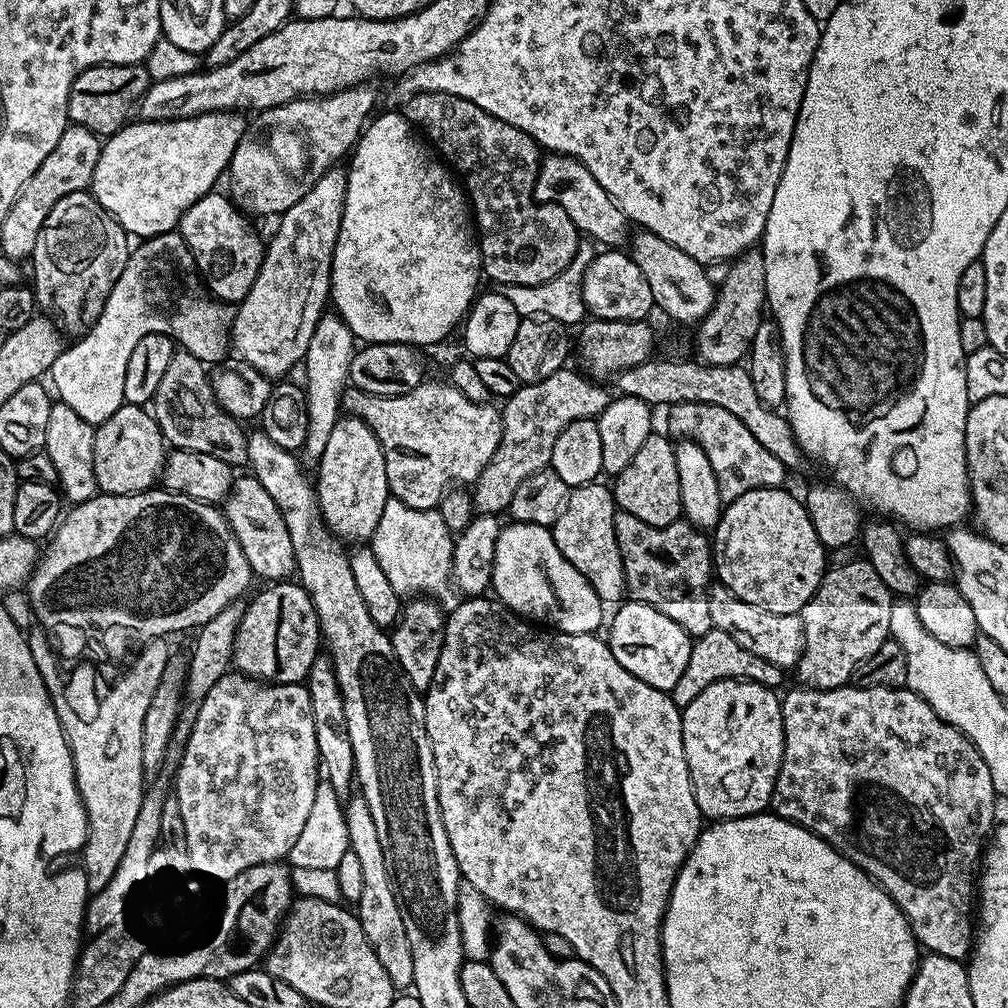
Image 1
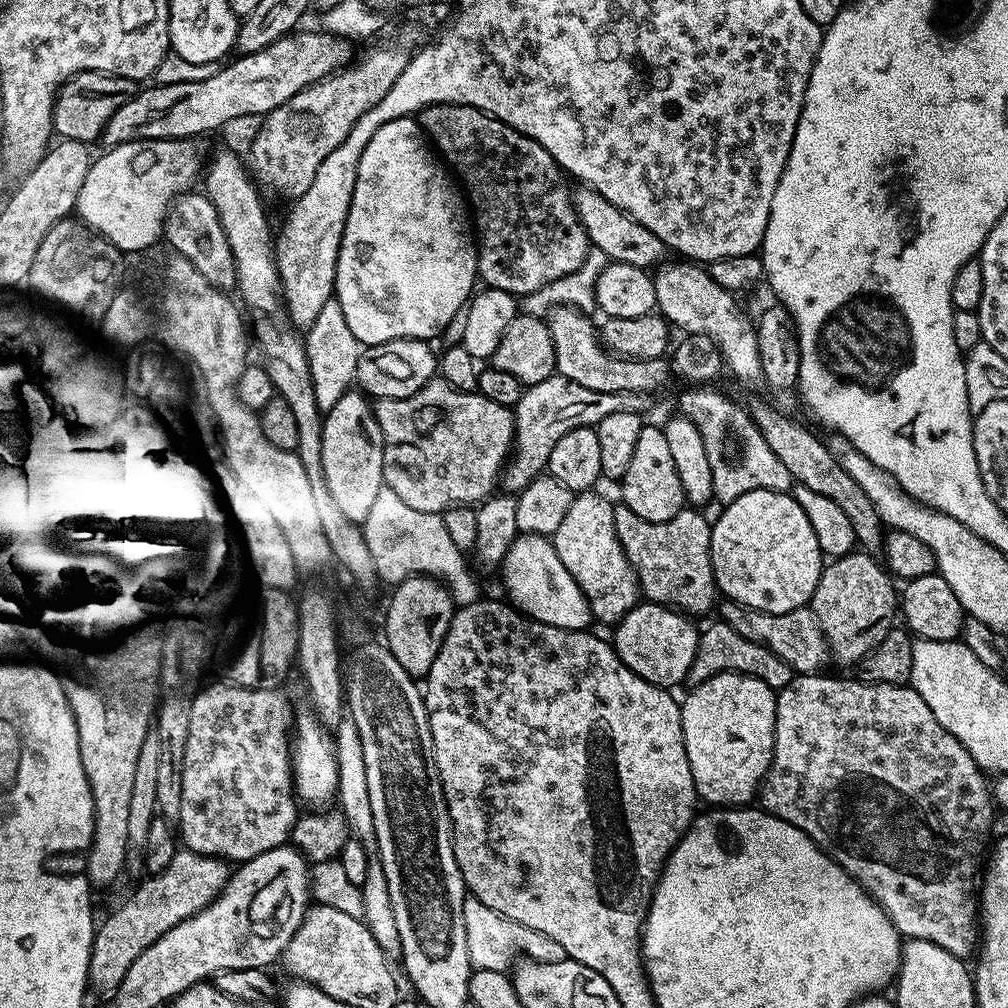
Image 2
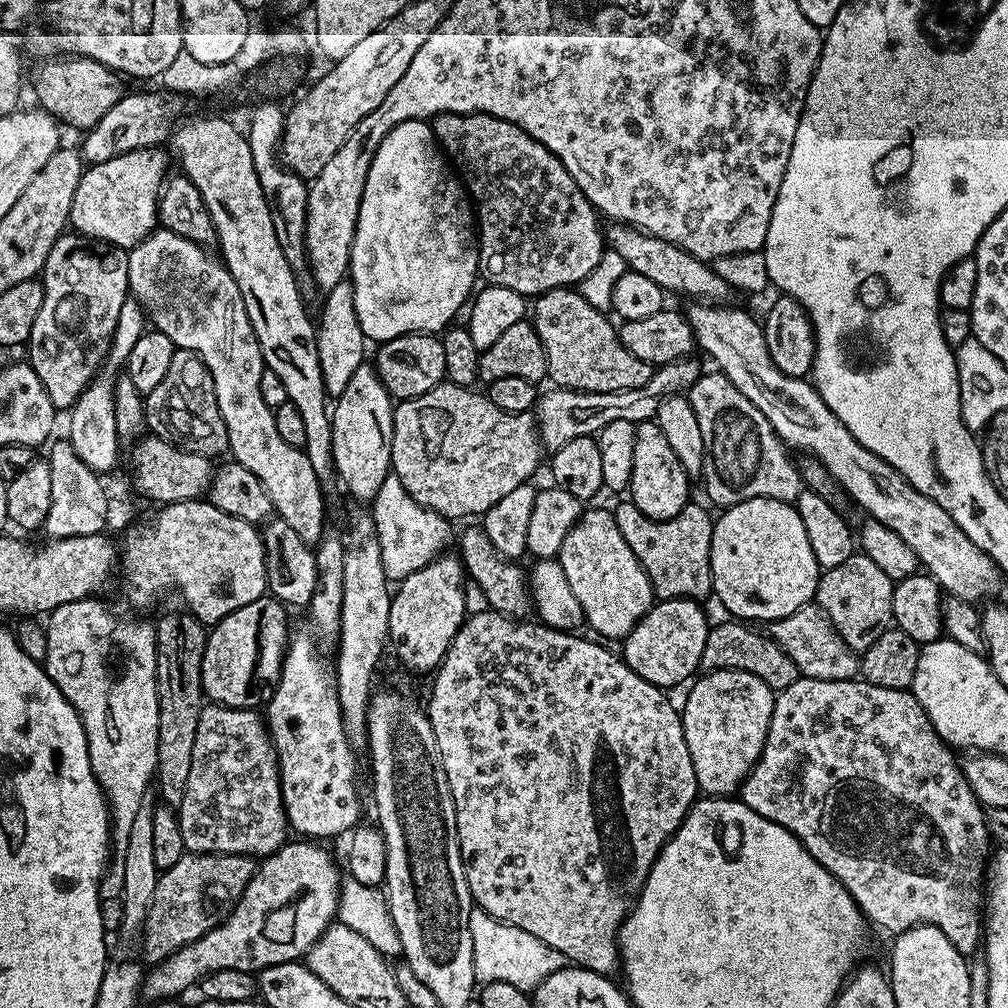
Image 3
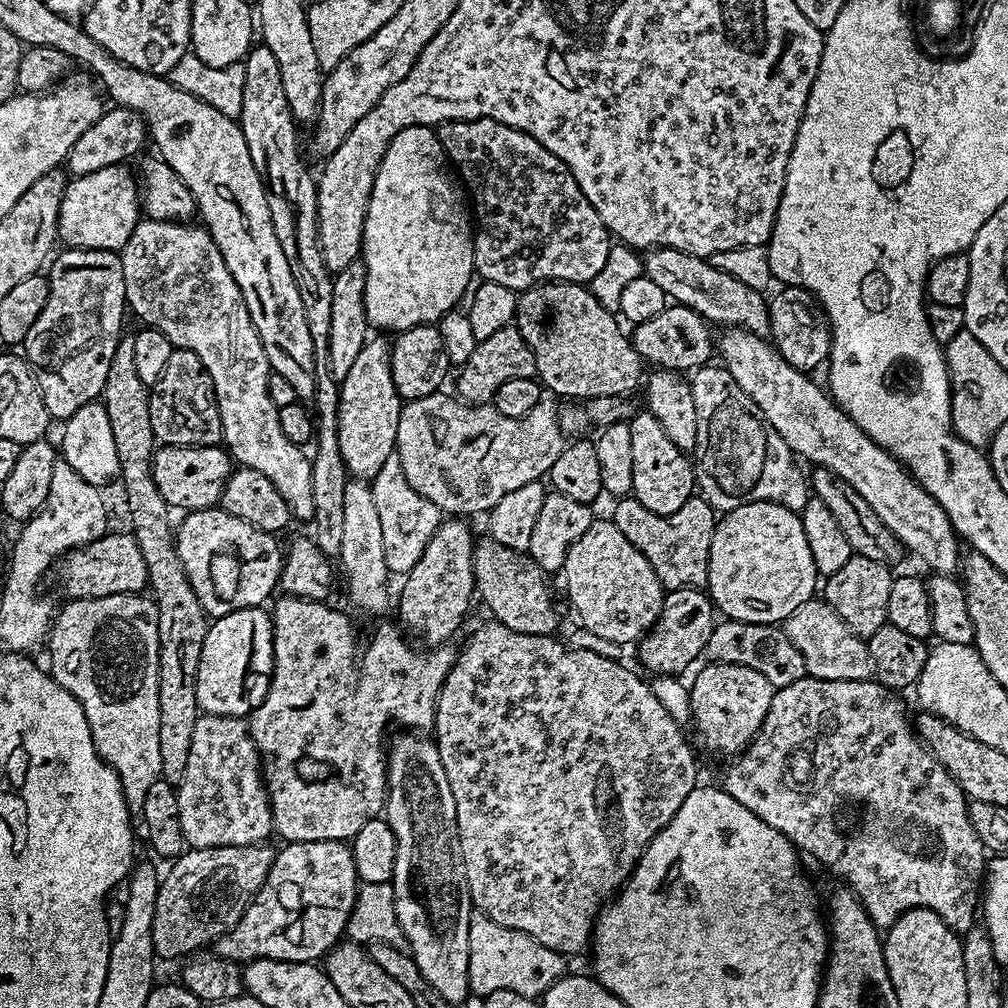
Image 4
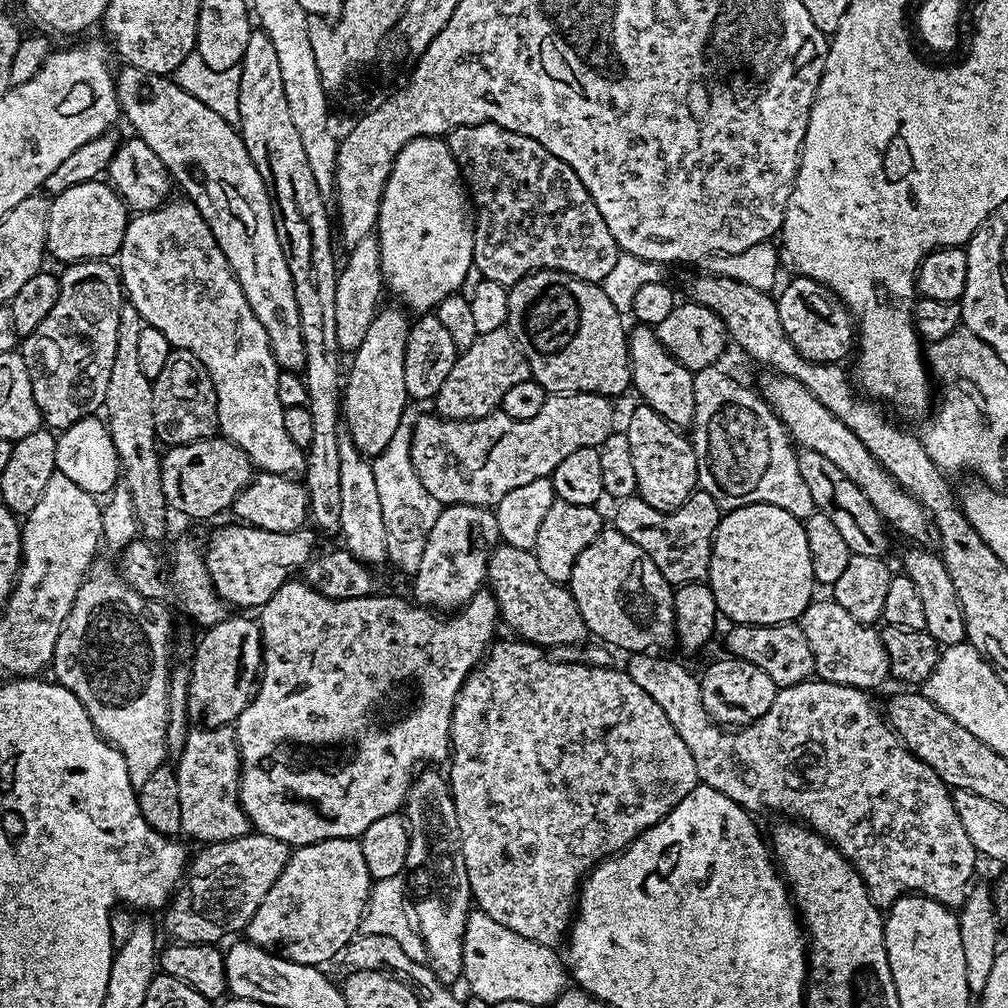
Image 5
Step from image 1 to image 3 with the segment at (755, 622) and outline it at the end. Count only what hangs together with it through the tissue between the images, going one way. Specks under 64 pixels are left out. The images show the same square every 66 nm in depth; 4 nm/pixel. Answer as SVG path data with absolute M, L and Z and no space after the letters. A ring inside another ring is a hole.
M815 602L802 605L794 610L794 614L775 621L771 628L772 639L786 650L786 654L790 654L801 677L809 676L815 680L851 680L860 671L860 656L836 633L836 627L828 613Z

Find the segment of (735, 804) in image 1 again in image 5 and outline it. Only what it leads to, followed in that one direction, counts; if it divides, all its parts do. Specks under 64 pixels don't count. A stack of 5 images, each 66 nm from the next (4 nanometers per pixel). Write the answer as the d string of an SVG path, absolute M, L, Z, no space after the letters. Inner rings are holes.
M735 658L716 660L704 676L699 677L700 700L708 711L709 717L721 726L743 726L753 724L766 710L770 710L770 702L774 702L777 686L766 670L758 670L758 666L750 666L750 662Z

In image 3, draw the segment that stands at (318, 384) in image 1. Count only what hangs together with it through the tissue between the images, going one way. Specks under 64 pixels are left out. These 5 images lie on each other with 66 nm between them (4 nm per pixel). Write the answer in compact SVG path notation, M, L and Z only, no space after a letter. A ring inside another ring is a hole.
M346 278L338 282L338 286L330 288L325 293L322 312L316 322L319 365L322 367L324 390L329 397L340 396L351 375L358 370L358 366L365 363L367 339L358 325L357 312L354 310L354 296L351 279Z

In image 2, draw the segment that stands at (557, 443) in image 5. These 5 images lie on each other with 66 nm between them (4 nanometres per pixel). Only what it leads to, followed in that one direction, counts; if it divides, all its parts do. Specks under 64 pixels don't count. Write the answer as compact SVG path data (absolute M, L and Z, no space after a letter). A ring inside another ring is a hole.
M439 378L410 398L376 400L374 407L386 445L385 485L411 509L443 514L449 508L479 505L497 491L516 439L513 409L490 402L479 391L458 390Z

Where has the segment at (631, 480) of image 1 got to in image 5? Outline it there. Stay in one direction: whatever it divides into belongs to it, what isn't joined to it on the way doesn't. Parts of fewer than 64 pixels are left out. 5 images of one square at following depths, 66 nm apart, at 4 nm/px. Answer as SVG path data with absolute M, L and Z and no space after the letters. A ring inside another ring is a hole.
M640 402L628 416L628 441L630 458L634 458L634 478L636 491L650 506L660 512L673 512L681 508L689 496L697 491L696 452L692 441L681 429L676 428L658 410Z

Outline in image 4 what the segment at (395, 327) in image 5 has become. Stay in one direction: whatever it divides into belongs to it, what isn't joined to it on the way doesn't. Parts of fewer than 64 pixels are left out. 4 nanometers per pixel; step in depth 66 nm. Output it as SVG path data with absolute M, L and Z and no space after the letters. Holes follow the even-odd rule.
M383 335L374 336L366 340L344 380L339 381L338 402L338 446L342 446L344 465L355 479L369 482L382 469L386 458L396 451L398 418L402 407L392 377L389 341L384 341Z

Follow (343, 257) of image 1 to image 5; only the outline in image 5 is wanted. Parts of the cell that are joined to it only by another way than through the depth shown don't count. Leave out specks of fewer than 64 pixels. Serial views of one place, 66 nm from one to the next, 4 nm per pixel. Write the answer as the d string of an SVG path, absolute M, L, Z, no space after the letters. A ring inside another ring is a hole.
M419 136L406 142L402 146L400 153L394 158L392 169L388 175L388 181L384 187L382 194L382 202L380 203L380 213L378 214L378 222L376 223L376 231L374 233L377 240L380 241L380 273L384 275L383 287L386 289L387 295L393 296L405 309L413 308L416 314L428 314L435 310L436 307L447 296L457 295L461 291L460 288L464 284L464 279L468 276L468 271L473 271L472 255L474 254L474 230L476 229L476 218L472 202L468 194L464 179L460 177L460 168L456 164L454 154L448 149L447 139L438 136Z

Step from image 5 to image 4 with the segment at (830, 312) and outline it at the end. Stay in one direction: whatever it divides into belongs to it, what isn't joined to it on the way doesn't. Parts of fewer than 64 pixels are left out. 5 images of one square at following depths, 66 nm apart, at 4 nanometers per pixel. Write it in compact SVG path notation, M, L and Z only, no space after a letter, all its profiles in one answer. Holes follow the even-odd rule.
M784 286L776 297L771 297L768 306L768 331L770 340L790 362L790 366L799 372L815 373L815 368L825 363L828 353L832 351L832 326L828 323L827 316L820 306L820 301L804 288Z

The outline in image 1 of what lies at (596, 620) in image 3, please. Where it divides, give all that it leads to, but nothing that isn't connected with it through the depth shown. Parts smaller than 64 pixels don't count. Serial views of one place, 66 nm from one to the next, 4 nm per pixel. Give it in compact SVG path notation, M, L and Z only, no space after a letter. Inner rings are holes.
M593 482L569 491L562 514L552 525L552 537L562 550L566 562L574 566L590 582L595 594L604 606L616 606L625 599L624 567L618 550L618 538L614 534L614 518L618 511L616 498L606 483Z

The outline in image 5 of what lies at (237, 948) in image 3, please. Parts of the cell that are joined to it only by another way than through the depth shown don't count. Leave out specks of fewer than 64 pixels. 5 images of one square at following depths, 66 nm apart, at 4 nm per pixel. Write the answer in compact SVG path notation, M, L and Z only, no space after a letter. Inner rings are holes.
M359 839L319 840L313 844L301 844L289 855L282 874L270 886L270 894L262 898L262 906L248 923L246 936L253 944L285 956L299 964L315 964L324 966L327 960L332 960L343 953L352 937L360 931L360 919L367 906L369 892L374 881L366 870L366 858L362 858L362 846Z

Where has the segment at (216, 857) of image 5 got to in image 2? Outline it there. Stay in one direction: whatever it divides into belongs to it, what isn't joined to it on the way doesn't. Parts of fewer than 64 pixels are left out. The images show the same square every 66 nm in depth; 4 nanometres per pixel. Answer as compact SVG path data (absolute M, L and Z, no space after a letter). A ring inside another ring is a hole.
M177 850L164 872L149 875L149 880L97 927L88 967L91 991L115 993L126 970L130 970L135 960L158 938L174 930L174 926L197 916L215 902L227 887L229 877L230 868L225 861L197 852Z

